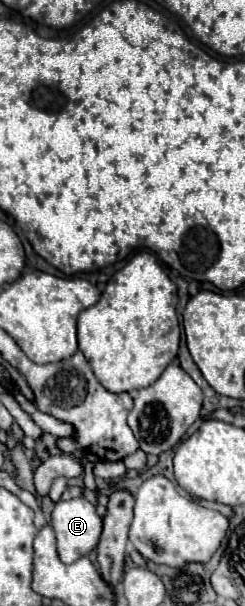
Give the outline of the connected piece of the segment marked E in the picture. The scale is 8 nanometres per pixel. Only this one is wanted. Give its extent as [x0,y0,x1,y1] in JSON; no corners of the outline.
[51,498,103,564]

